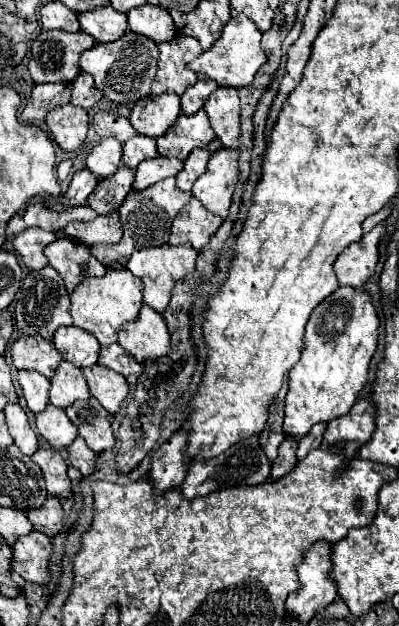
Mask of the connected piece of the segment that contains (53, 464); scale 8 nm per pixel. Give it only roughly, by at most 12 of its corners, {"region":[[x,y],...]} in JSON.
{"region":[[38,449],[40,465],[46,491],[70,497],[66,461],[54,449]]}

